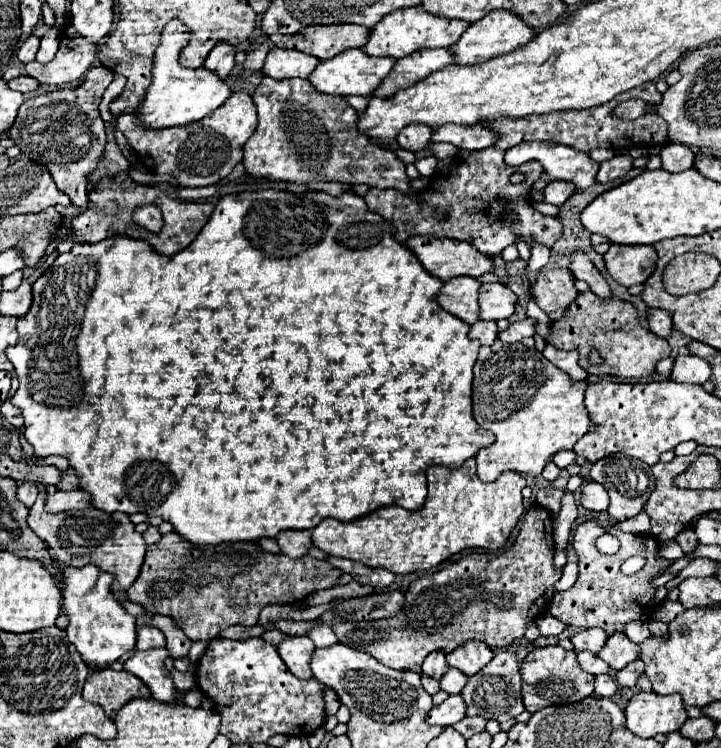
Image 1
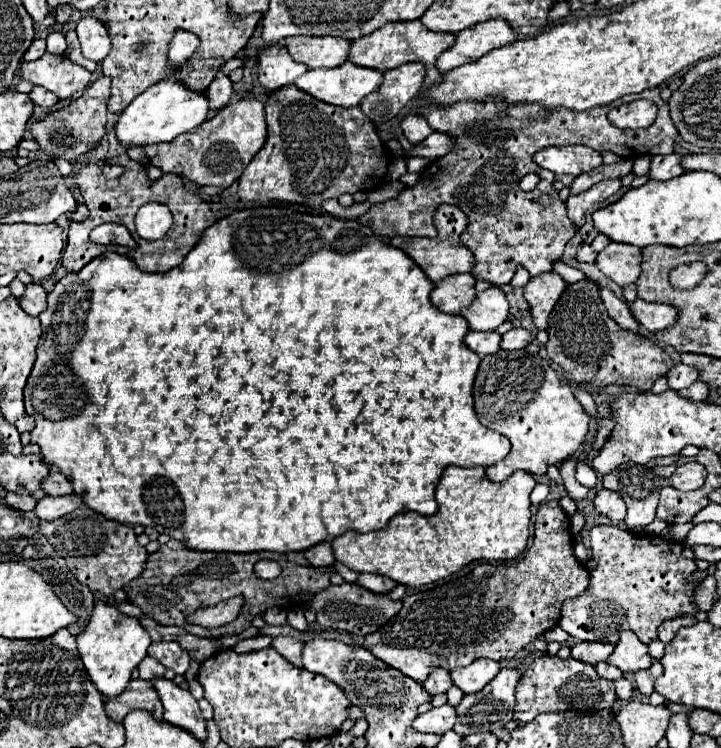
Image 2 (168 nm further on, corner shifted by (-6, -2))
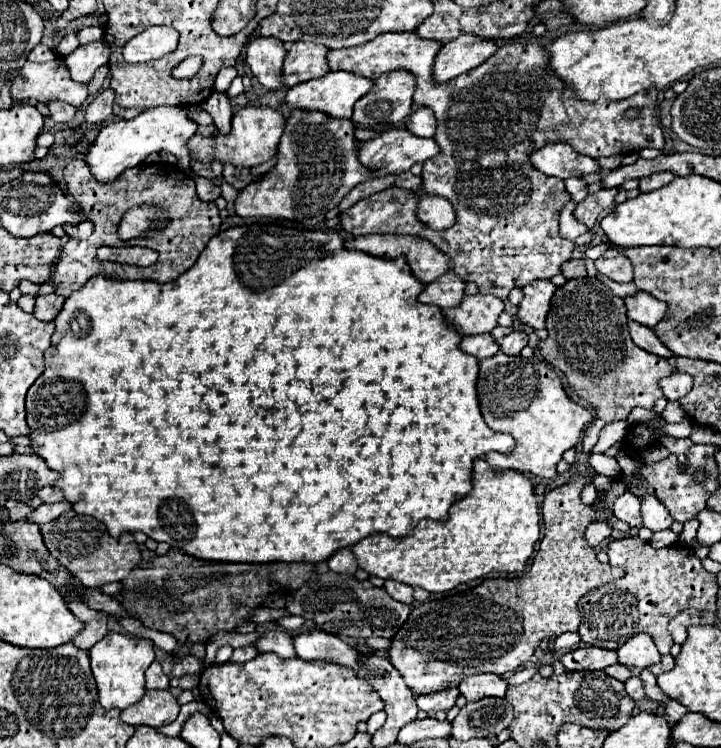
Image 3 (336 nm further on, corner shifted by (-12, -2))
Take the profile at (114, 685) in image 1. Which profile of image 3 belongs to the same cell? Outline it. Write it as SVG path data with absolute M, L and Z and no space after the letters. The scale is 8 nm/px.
M152 689L152 691L146 691L136 705L126 707L120 719L134 727L136 725L160 727L160 725L172 723L178 717L178 713L180 713L180 705L170 691Z

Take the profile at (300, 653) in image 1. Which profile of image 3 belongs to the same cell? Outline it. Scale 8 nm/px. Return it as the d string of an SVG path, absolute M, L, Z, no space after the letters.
M274 629L274 631L266 631L258 641L256 647L260 649L260 653L264 651L274 651L276 655L284 657L284 659L292 659L296 657L296 649L294 649L294 637L284 631L284 629Z

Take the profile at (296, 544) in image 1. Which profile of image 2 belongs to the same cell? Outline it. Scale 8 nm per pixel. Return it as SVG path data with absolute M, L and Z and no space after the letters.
M330 543L314 545L304 555L310 561L310 565L314 565L314 567L330 567L330 565L336 563L336 557L334 557L334 551L332 551Z

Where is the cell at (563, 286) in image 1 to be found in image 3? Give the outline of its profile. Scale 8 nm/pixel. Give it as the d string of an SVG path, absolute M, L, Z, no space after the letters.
M540 279L524 287L524 299L518 305L518 317L522 323L530 325L532 329L544 329L546 315L550 311L550 301L556 293L556 285L550 279Z

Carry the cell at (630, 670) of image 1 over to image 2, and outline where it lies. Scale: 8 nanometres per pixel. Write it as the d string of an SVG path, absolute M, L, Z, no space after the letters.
M654 661L654 665L646 671L638 671L634 675L636 679L636 689L642 693L642 695L652 695L654 691L654 681L662 675L662 663L660 661Z

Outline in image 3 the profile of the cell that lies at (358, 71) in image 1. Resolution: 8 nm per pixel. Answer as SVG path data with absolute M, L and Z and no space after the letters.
M334 71L328 73L326 77L320 79L310 79L306 83L298 83L294 87L290 87L288 95L286 95L286 103L288 107L304 107L304 109L320 109L328 115L334 117L352 117L352 107L354 103L364 97L366 93L370 93L374 87L372 79L366 79L358 73L348 73L348 71Z

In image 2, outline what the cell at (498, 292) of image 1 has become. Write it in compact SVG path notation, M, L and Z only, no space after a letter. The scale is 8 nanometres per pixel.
M490 287L478 293L470 307L460 313L472 331L494 331L508 317L508 299L502 289Z

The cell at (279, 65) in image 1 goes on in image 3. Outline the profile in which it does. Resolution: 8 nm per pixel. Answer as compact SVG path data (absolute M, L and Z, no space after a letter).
M258 37L252 39L246 47L246 63L250 65L252 75L266 87L266 89L280 89L284 87L282 79L282 63L286 57L284 43L274 37Z

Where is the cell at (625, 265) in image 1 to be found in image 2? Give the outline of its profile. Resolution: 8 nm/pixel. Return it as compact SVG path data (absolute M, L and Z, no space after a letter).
M610 243L604 251L598 253L594 263L614 283L628 285L628 283L636 283L640 275L642 251L634 245Z

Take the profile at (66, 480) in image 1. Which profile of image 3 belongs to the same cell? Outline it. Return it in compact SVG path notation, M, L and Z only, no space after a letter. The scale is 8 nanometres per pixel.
M44 487L40 489L38 497L44 501L44 503L58 503L64 499L64 493L58 489L58 487Z

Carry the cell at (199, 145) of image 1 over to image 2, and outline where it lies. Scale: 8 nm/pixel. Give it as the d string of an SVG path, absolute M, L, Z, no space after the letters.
M242 99L222 107L212 119L202 123L190 133L182 133L170 143L146 145L144 151L150 159L150 165L158 167L162 173L182 175L198 185L216 185L230 187L252 161L252 157L266 143L266 117L264 105L256 99Z

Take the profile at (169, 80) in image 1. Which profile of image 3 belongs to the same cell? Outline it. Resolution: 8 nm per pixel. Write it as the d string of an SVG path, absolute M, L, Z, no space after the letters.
M186 105L148 107L140 115L136 115L134 119L118 121L118 123L104 127L98 133L94 145L90 147L86 161L88 161L94 177L98 177L98 181L112 181L124 169L140 165L150 153L162 151L162 149L174 153L178 157L180 167L188 169L190 157L188 157L186 141L196 133L196 129L198 129L198 125L196 125L196 121L190 119L190 107L186 107Z

